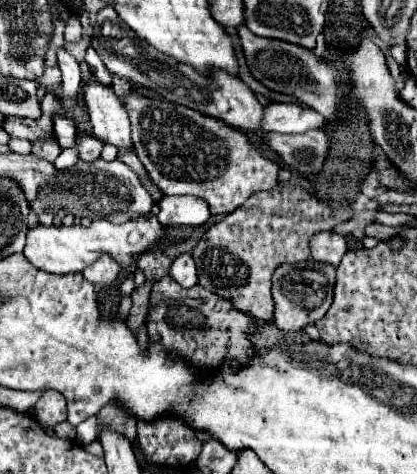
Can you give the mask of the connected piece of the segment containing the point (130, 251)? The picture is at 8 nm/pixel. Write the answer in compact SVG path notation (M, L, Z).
M142 217L138 221L128 221L122 225L114 225L104 219L92 221L90 227L82 225L36 225L28 229L26 245L22 255L36 267L46 273L54 275L66 275L74 271L82 271L86 265L90 265L96 257L102 257L108 253L112 259L116 259L122 267L130 267L136 263L136 259L156 241L164 237L164 227L156 221L156 217Z

